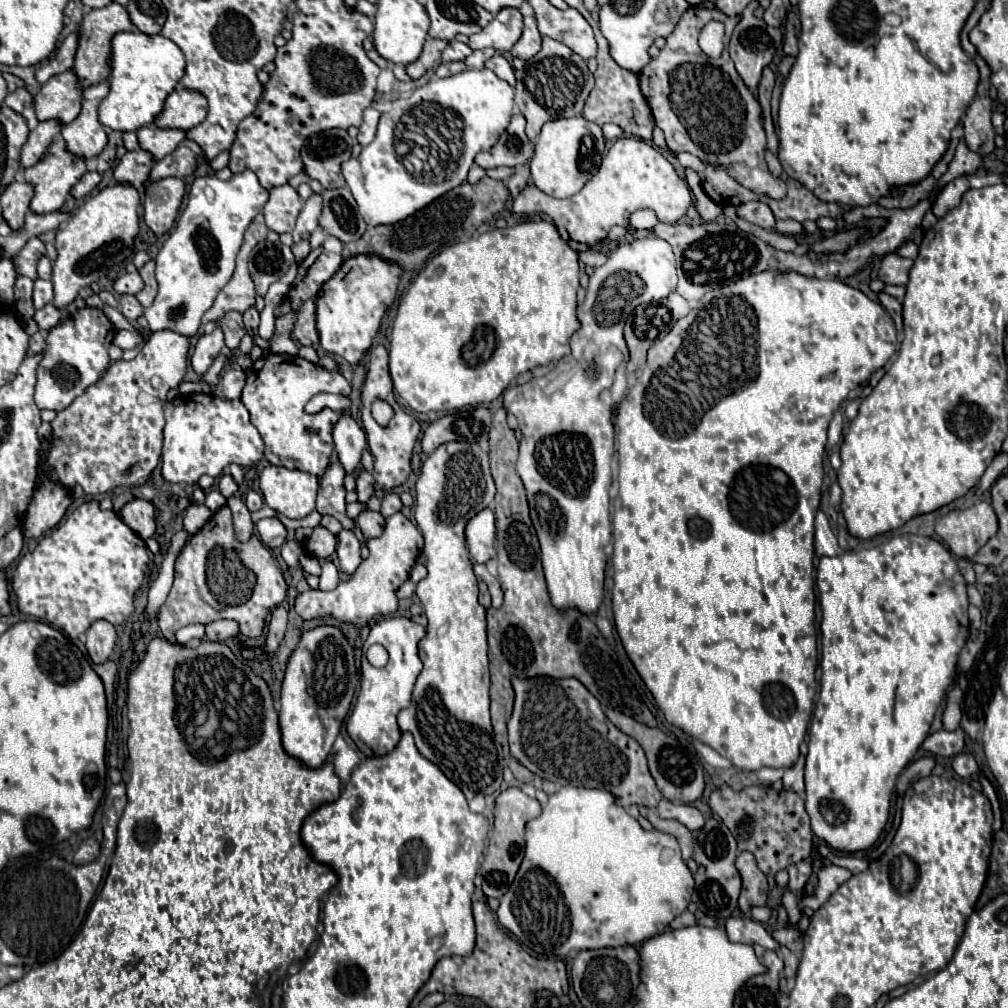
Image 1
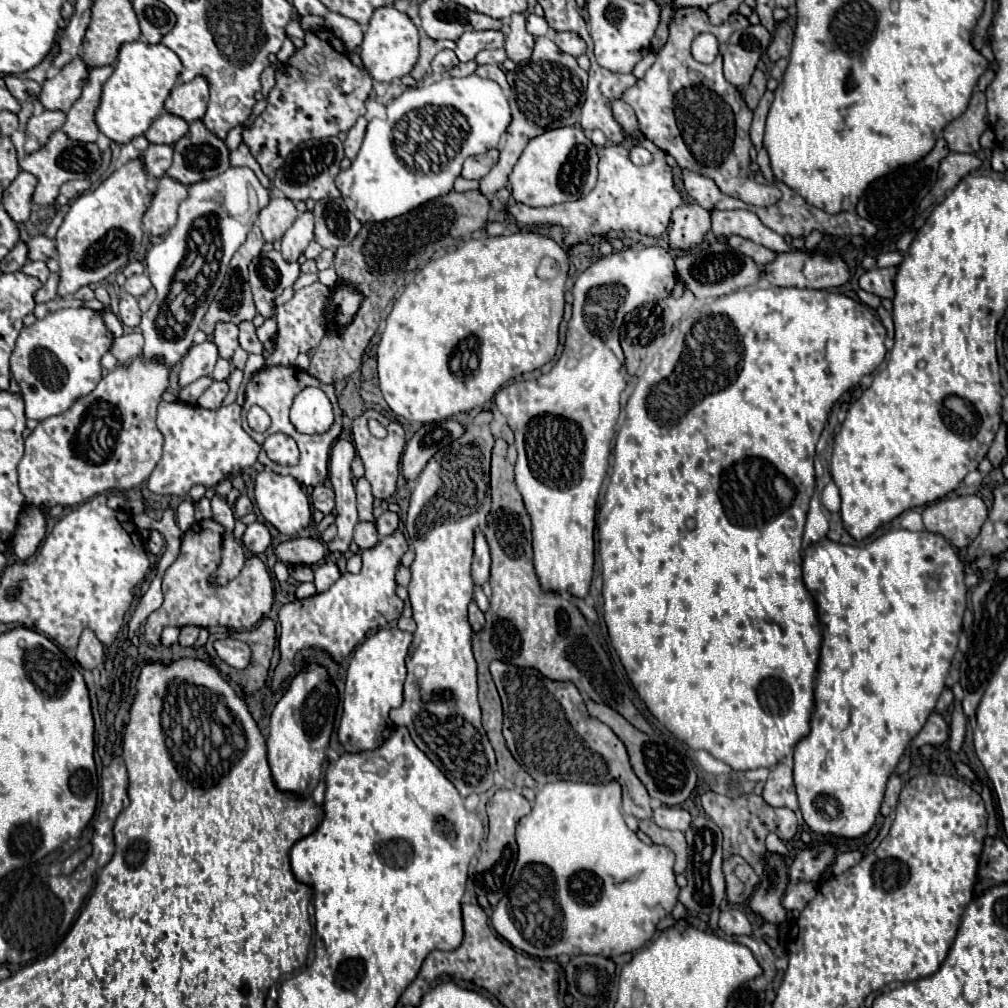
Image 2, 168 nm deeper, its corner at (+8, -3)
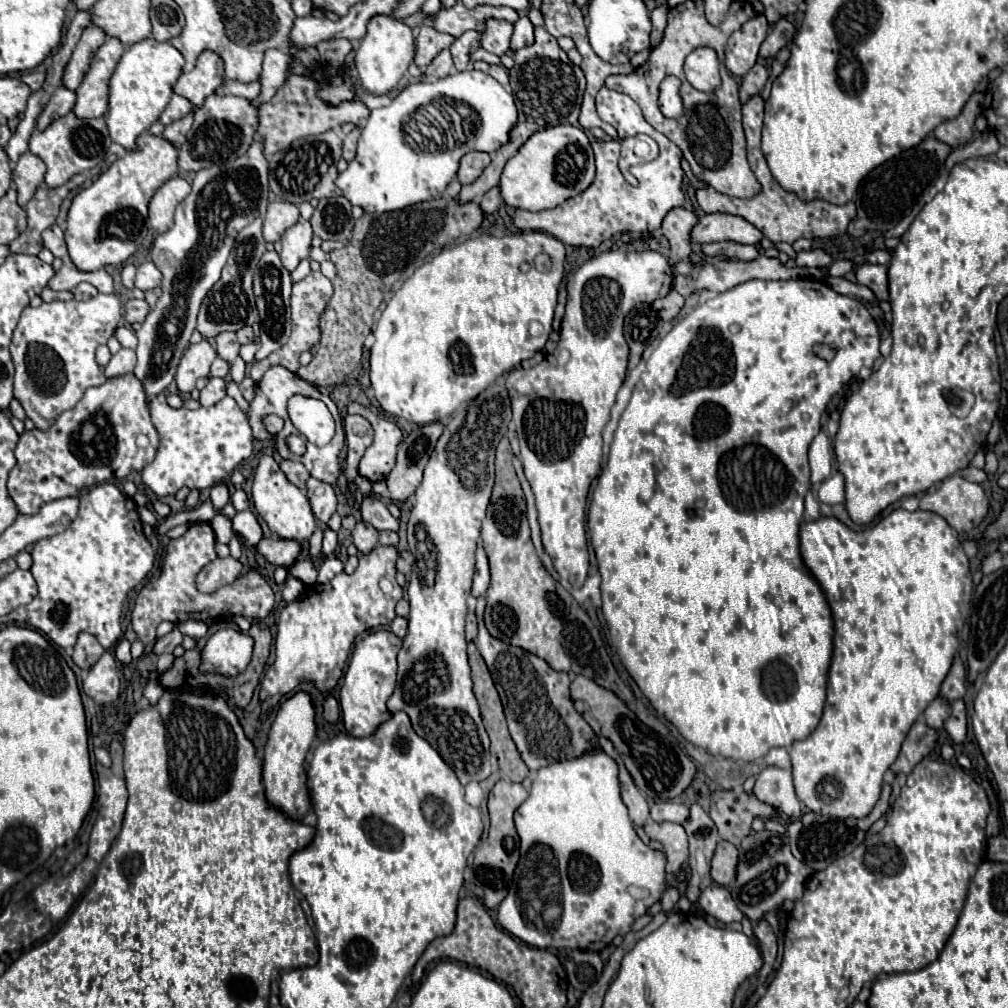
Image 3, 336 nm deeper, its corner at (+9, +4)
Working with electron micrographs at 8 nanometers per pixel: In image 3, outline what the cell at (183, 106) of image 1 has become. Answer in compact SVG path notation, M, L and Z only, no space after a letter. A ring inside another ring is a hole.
M204 51L196 67L188 73L182 73L174 85L174 91L186 97L194 107L200 107L204 99L216 93L222 85L222 63L220 57L212 51Z

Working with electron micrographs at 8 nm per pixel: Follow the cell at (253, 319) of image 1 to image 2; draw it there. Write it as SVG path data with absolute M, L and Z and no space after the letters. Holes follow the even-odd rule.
M241 322L239 324L239 344L245 352L253 352L253 354L261 354L263 352L263 344L259 342L257 334L255 334L255 326L253 322Z

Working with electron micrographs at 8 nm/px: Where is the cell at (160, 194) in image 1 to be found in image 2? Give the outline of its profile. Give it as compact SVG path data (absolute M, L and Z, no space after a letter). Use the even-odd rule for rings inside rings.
M169 176L159 178L151 206L142 218L144 232L149 232L151 236L165 236L175 226L177 208L185 198L187 186Z

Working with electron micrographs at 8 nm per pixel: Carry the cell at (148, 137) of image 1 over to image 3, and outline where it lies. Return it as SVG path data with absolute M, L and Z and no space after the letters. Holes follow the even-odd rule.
M174 93L172 99L170 99L170 103L166 105L166 109L160 115L160 123L162 125L170 125L170 123L186 117L190 111L192 111L192 105L188 103L188 99L184 99L184 97L180 97L180 95Z

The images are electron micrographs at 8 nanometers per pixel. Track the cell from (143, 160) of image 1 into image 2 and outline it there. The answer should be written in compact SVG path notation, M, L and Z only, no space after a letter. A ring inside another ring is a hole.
M151 144L145 152L145 168L149 172L149 176L161 178L165 174L165 170L171 166L173 162L173 146L161 146L161 144Z

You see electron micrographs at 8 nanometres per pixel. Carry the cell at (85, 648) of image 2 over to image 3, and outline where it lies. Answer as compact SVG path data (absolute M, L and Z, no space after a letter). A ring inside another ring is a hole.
M84 631L84 633L78 635L72 659L80 669L90 669L100 659L102 653L104 653L104 647L100 647L96 637Z

